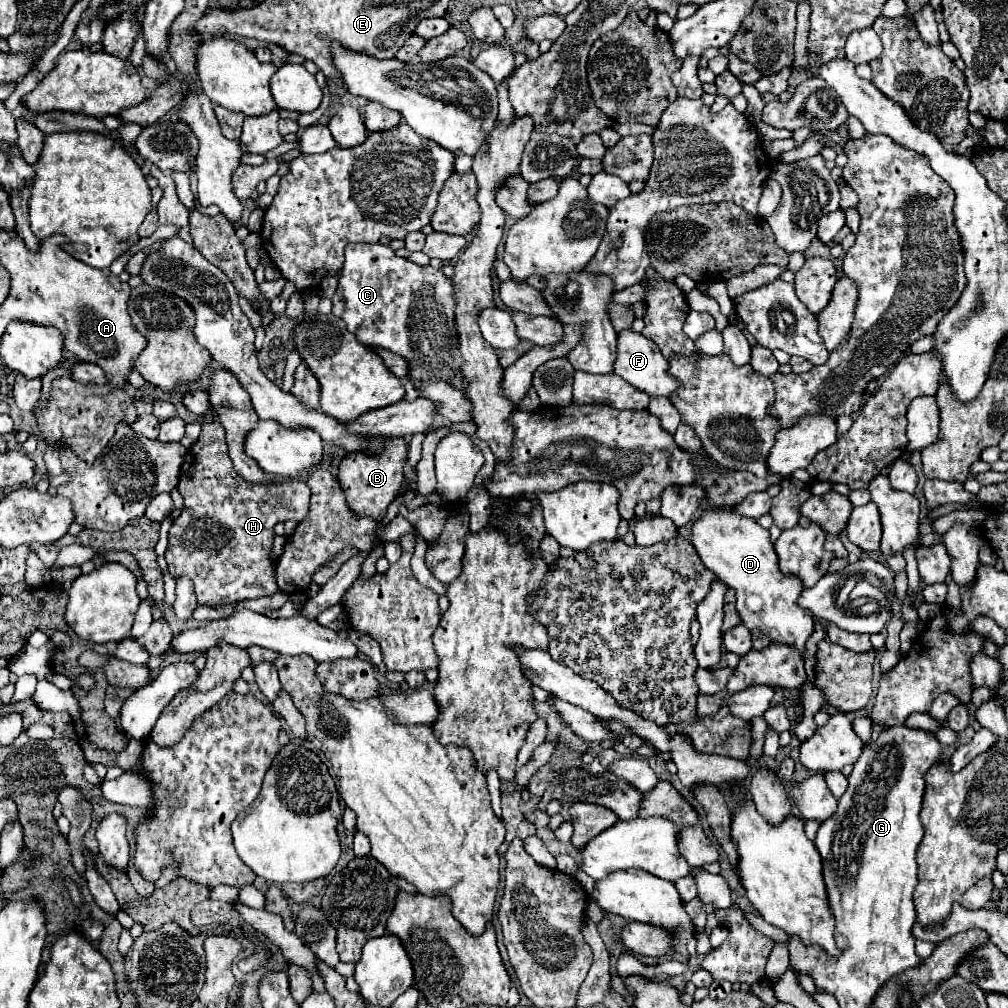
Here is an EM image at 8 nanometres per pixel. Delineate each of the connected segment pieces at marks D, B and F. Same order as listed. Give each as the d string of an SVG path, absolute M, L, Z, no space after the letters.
M708 509L692 525L692 545L702 563L716 573L728 587L736 591L736 611L746 629L760 629L774 643L790 645L804 657L806 641L814 631L810 611L796 605L802 593L802 581L794 575L782 573L778 557L770 541L770 533L762 529L756 519L746 519L730 509Z
M394 437L390 439L390 443L386 443L384 453L378 457L366 457L358 453L358 455L346 455L342 459L338 467L338 483L346 495L350 511L356 517L370 517L378 521L382 519L382 515L386 515L386 507L398 497L398 491L402 491L404 485L402 467L406 461L406 453L408 453L406 441L402 437Z
M632 329L622 331L618 335L618 359L614 363L614 373L622 377L632 387L644 391L648 397L670 397L678 389L678 381L668 373L668 359L662 357L658 347L646 339L642 333L634 333Z

